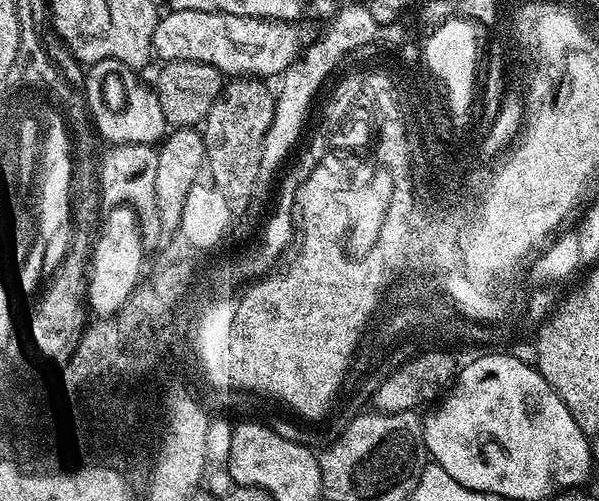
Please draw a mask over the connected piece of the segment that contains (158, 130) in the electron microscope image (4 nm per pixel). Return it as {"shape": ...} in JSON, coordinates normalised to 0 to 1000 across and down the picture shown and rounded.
{"shape":[[[172,120],[154,126],[140,154],[149,234],[160,265],[169,265],[182,287],[255,291],[277,273],[275,234],[272,216],[265,216],[260,178],[250,166],[247,172],[234,164],[230,142],[214,138],[199,120]]]}

